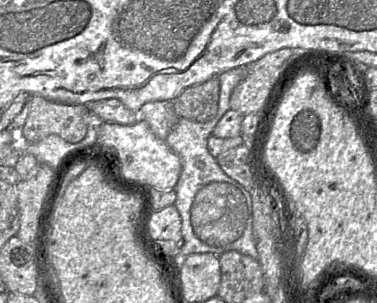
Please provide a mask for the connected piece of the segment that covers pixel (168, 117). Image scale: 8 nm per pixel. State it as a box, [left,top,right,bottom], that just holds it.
[138,101,179,141]

